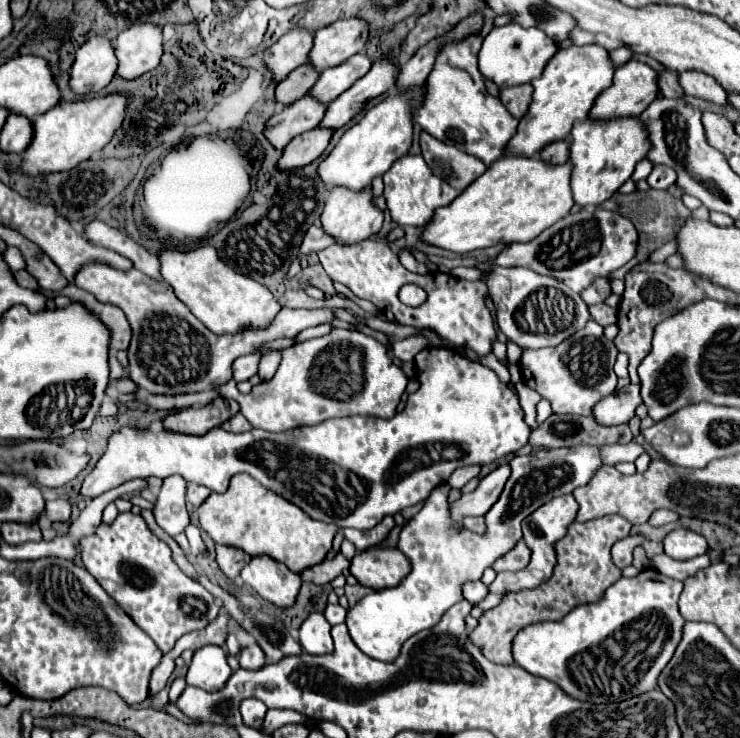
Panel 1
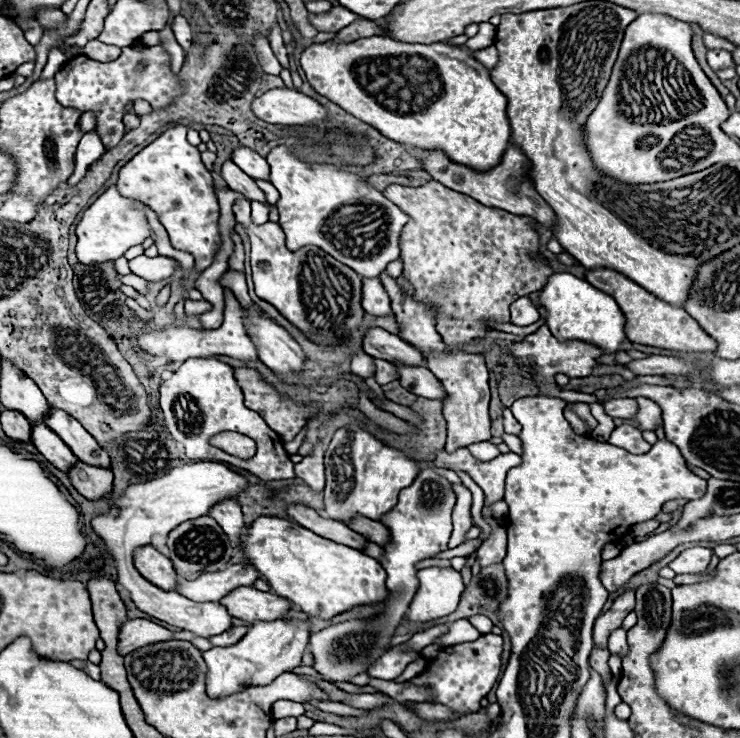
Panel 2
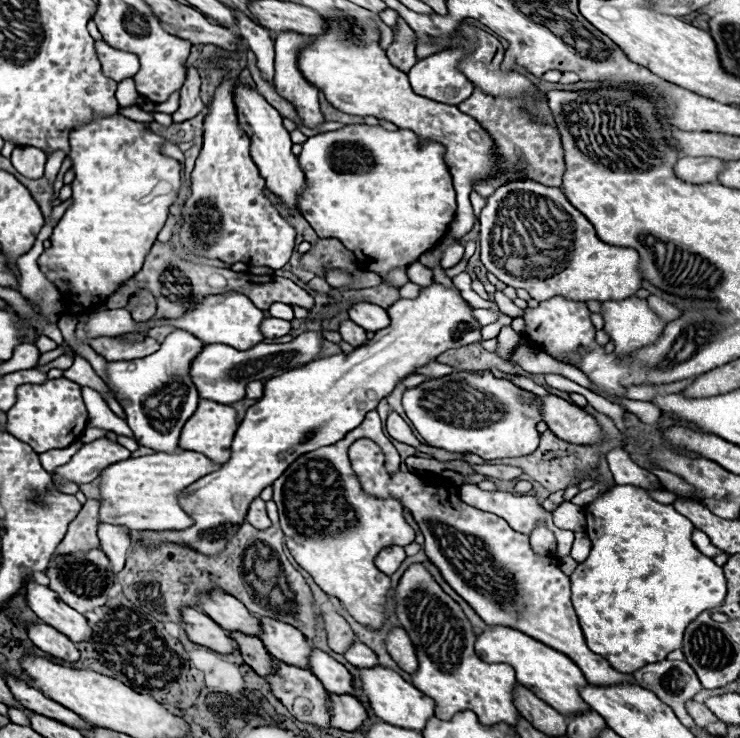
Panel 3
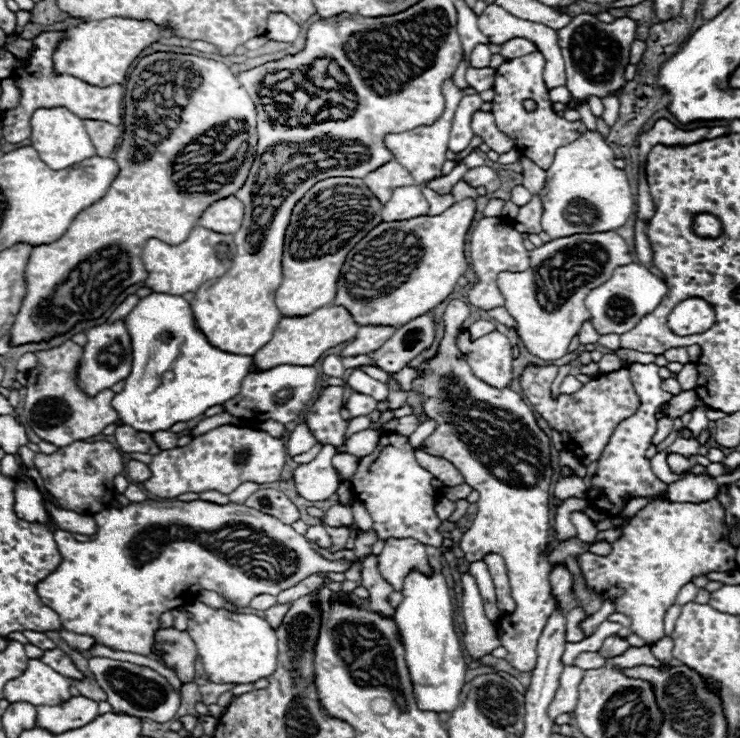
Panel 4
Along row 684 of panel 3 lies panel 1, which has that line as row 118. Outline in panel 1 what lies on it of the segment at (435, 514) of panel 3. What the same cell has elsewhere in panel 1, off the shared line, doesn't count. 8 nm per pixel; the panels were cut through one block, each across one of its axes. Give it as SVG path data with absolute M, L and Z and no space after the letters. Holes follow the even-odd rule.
M630 60L616 68L612 86L596 98L590 118L608 120L614 116L640 116L640 112L644 112L644 108L656 98L656 72L644 62Z

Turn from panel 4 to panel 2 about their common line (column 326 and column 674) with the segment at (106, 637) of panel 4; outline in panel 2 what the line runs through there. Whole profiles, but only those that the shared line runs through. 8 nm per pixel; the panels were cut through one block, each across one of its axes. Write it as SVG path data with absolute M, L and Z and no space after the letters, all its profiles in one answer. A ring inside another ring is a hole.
M688 548L684 550L676 560L672 560L668 566L676 572L676 574L700 574L708 568L712 558L712 550L710 548Z

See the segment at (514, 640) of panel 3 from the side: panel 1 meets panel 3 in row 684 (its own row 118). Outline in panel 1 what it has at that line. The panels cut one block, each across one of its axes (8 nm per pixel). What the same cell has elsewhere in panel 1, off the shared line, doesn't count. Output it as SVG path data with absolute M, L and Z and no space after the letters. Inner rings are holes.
M572 44L568 48L560 48L556 56L552 56L552 60L546 64L542 76L538 80L532 80L534 100L528 114L520 120L518 132L508 142L506 156L536 156L546 144L564 140L570 134L572 124L576 120L584 120L598 94L612 84L614 70L616 68L610 60L608 50L598 44Z

